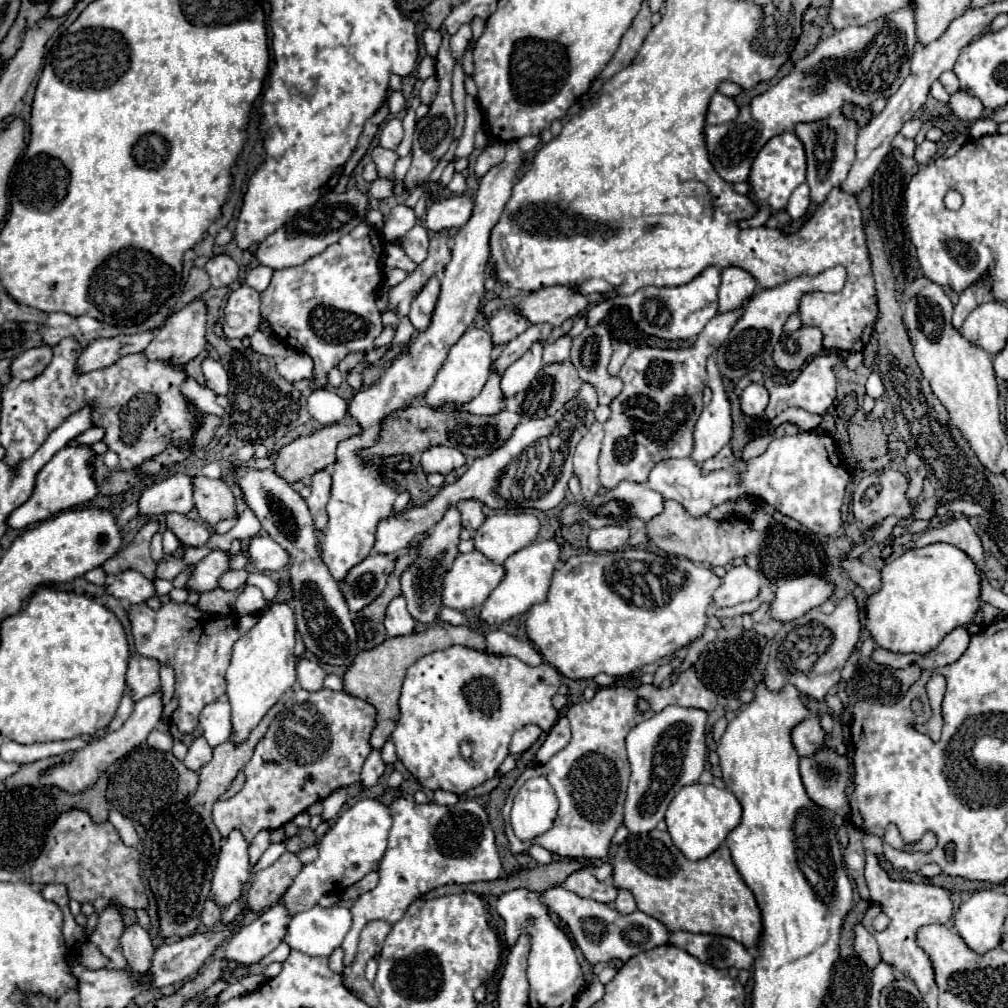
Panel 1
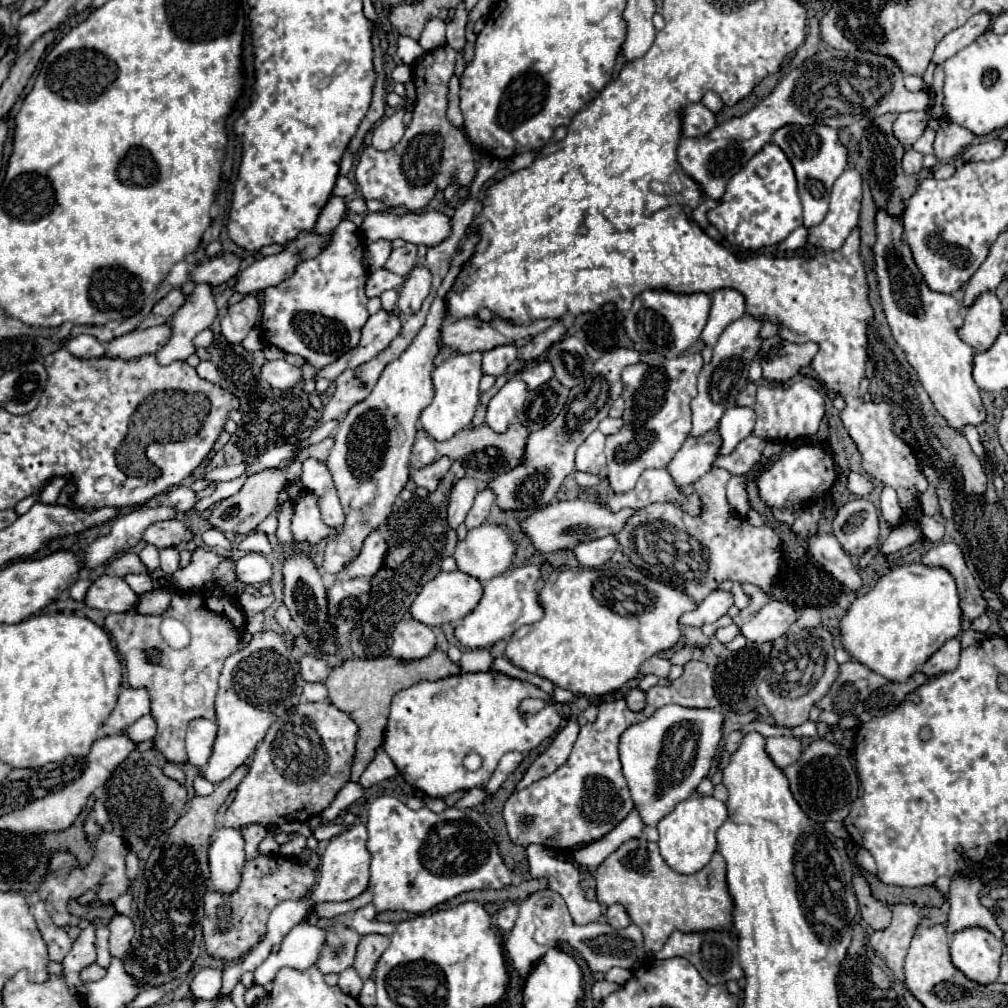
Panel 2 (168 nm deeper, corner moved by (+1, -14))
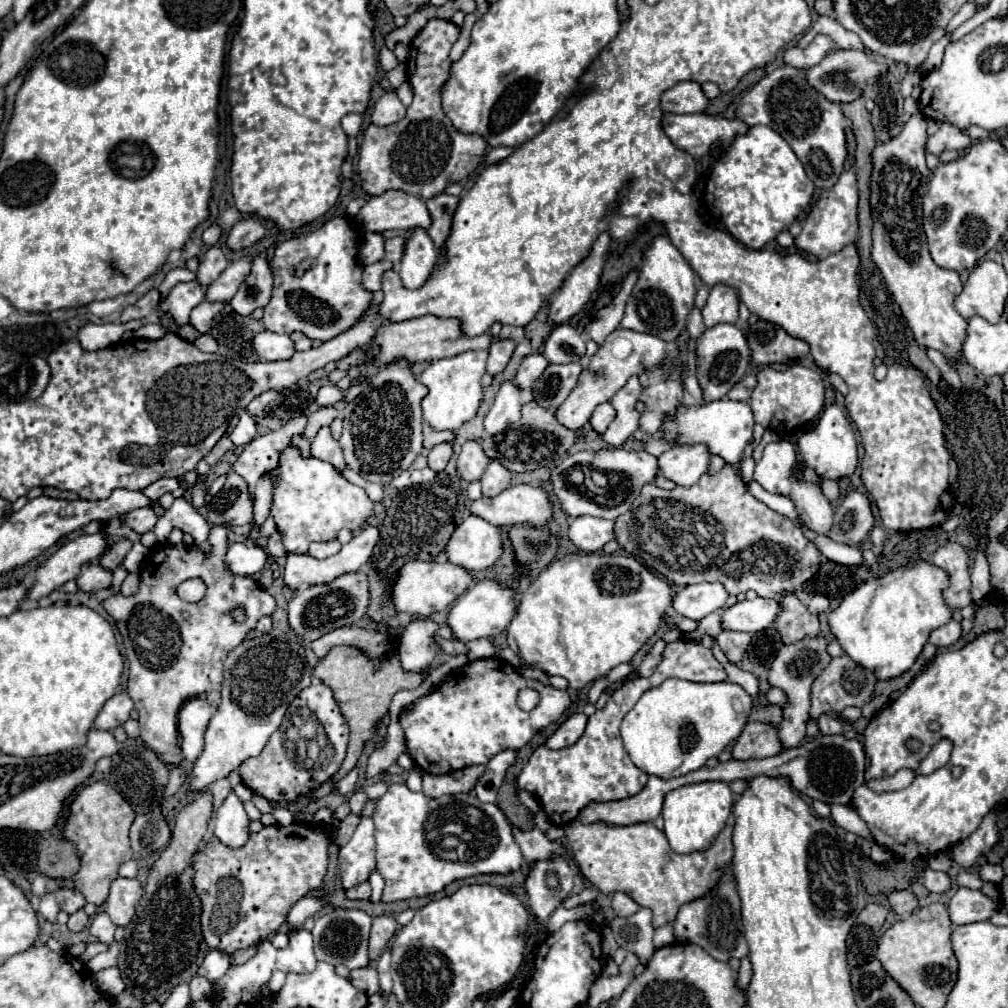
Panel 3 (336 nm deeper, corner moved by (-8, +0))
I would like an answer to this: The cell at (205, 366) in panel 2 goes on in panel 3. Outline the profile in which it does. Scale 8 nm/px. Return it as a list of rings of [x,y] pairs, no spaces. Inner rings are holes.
[[[201,334],[193,340],[193,346],[197,346],[201,352],[217,352],[217,342],[209,334]]]

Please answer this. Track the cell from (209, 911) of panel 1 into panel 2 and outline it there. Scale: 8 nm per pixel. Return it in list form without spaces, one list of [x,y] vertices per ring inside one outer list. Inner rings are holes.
[[[258,856],[246,862],[242,882],[232,896],[218,892],[204,894],[204,944],[218,960],[236,960],[246,954],[266,934],[266,920],[282,900],[294,900],[310,892],[316,872],[306,864],[282,856]]]

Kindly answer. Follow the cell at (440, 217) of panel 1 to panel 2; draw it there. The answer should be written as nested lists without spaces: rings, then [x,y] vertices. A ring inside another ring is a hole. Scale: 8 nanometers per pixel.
[[[428,210],[422,214],[404,214],[398,216],[394,212],[380,212],[380,214],[366,214],[360,226],[364,240],[396,240],[402,238],[412,244],[426,244],[438,246],[452,234],[452,218],[440,210]]]

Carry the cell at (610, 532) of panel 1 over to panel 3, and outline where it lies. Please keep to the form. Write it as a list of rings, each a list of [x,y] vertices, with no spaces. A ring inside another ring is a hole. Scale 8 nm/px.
[[[577,516],[569,524],[569,540],[583,552],[599,552],[609,540],[613,540],[613,520]]]

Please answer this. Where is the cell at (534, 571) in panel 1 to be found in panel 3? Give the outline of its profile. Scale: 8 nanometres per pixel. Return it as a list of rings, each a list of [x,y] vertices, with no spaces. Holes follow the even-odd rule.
[[[481,580],[475,586],[471,586],[463,596],[455,600],[453,608],[449,610],[447,626],[451,628],[453,638],[461,642],[469,642],[477,638],[491,638],[491,636],[501,634],[511,622],[511,618],[515,616],[517,602],[513,600],[513,596],[515,596],[513,588],[507,588],[493,580]]]

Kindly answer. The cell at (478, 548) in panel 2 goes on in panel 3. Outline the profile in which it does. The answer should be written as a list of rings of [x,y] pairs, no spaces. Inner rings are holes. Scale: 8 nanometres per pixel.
[[[467,516],[449,538],[445,554],[467,572],[483,572],[501,556],[499,528],[479,516]]]

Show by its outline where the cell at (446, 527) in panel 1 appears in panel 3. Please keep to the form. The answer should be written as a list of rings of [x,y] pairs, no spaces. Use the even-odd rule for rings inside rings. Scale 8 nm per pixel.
[[[483,438],[467,440],[461,448],[459,458],[457,458],[457,470],[465,482],[479,480],[485,472],[485,464],[489,462],[489,458],[485,456],[485,452],[481,448],[481,440]]]

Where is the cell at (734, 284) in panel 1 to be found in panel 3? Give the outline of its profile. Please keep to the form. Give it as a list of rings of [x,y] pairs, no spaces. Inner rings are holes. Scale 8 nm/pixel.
[[[713,286],[707,304],[703,308],[703,322],[707,328],[715,324],[735,324],[739,318],[739,298],[737,292],[729,286]]]

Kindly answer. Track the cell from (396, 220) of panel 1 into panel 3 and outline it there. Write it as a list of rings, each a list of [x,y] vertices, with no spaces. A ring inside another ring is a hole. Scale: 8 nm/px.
[[[367,232],[363,234],[363,244],[359,248],[359,254],[357,254],[357,260],[361,266],[369,266],[369,264],[375,264],[383,258],[385,250],[383,250],[383,242],[385,238],[377,232]]]

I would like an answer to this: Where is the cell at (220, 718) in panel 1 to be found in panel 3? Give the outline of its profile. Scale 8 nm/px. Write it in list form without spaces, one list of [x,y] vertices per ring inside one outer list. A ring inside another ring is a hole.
[[[189,698],[183,702],[177,716],[177,730],[181,736],[181,750],[185,762],[195,762],[203,750],[205,726],[213,716],[213,708],[205,698]]]

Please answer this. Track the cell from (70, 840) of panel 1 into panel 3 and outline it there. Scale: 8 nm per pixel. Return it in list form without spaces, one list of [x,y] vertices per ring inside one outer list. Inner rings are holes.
[[[61,888],[61,890],[57,890],[55,896],[57,896],[57,902],[59,902],[61,910],[67,912],[67,914],[73,914],[73,912],[77,912],[79,908],[85,906],[85,898],[83,898],[83,894],[77,892],[77,890]]]

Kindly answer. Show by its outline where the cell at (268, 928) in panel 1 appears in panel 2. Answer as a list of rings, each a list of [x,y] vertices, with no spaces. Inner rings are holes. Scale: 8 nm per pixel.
[[[204,968],[200,970],[190,984],[190,994],[196,1000],[204,1000],[204,998],[214,998],[222,988],[222,970],[218,968]]]

